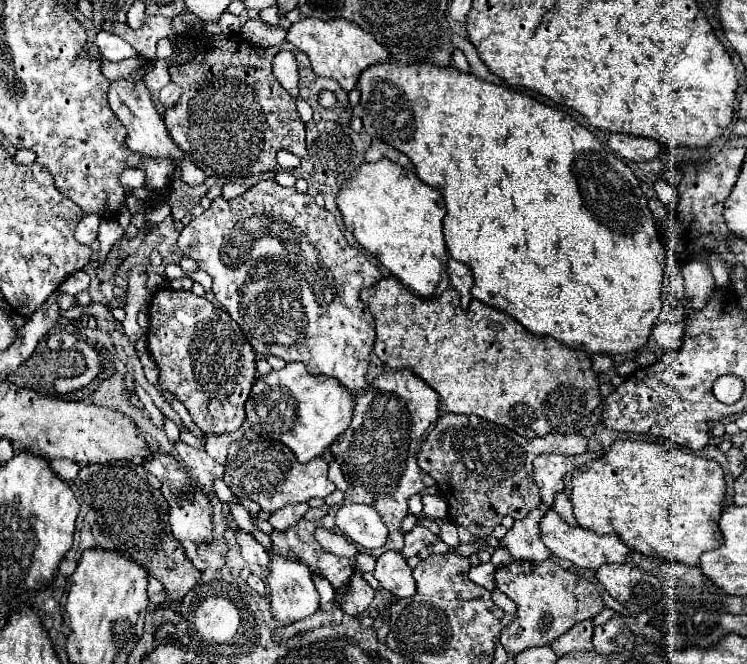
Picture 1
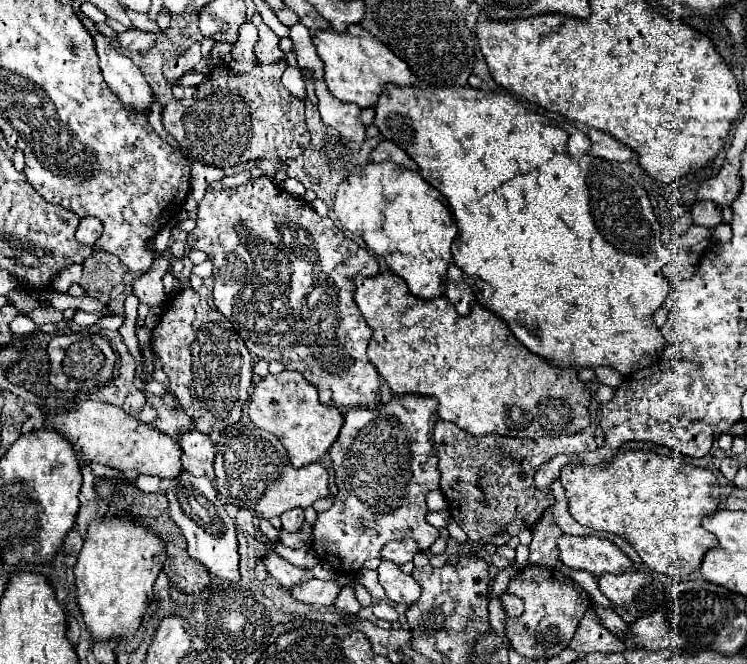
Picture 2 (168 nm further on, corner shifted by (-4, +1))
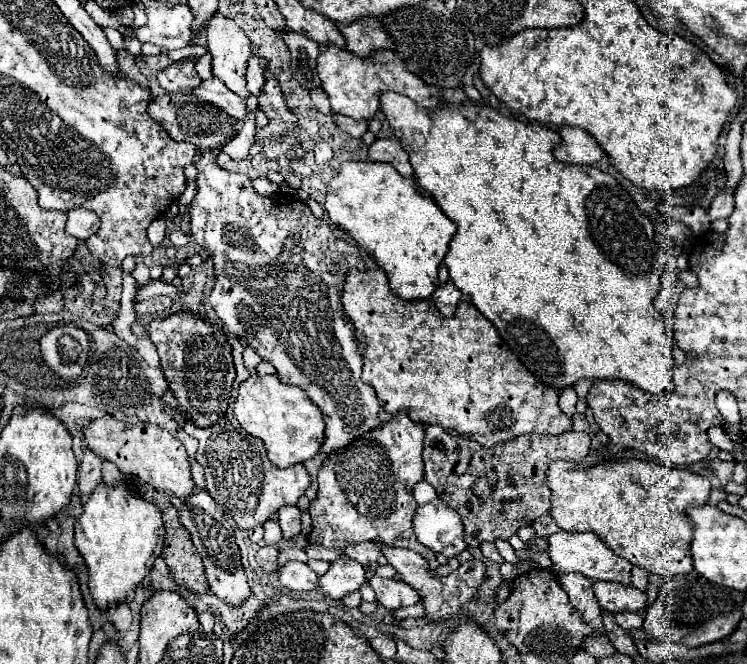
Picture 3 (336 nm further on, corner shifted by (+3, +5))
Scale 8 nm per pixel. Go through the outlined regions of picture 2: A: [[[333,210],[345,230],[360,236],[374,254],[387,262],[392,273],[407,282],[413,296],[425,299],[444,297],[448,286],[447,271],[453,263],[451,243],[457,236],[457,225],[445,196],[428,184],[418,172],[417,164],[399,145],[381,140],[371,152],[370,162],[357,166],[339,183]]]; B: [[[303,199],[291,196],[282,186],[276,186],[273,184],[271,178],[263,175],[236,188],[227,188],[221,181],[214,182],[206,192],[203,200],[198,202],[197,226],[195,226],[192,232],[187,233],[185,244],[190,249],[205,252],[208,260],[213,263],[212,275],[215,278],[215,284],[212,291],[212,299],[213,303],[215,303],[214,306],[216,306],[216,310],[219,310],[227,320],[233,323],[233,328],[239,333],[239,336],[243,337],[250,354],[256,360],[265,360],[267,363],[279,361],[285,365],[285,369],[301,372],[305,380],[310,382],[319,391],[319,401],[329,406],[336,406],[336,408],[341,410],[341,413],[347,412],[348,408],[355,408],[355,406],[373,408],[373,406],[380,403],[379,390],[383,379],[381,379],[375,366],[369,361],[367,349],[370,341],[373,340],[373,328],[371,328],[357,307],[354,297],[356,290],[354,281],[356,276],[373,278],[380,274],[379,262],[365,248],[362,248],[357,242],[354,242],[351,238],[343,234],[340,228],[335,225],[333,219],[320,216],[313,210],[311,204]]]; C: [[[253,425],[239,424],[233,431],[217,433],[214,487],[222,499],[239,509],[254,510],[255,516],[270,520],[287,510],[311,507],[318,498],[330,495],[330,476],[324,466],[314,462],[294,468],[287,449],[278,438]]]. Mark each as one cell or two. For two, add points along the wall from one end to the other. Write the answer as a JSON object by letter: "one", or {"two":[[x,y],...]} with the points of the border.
{"A":{"two":[[370,161],[394,161],[417,171]]},"B":"one","C":"one"}

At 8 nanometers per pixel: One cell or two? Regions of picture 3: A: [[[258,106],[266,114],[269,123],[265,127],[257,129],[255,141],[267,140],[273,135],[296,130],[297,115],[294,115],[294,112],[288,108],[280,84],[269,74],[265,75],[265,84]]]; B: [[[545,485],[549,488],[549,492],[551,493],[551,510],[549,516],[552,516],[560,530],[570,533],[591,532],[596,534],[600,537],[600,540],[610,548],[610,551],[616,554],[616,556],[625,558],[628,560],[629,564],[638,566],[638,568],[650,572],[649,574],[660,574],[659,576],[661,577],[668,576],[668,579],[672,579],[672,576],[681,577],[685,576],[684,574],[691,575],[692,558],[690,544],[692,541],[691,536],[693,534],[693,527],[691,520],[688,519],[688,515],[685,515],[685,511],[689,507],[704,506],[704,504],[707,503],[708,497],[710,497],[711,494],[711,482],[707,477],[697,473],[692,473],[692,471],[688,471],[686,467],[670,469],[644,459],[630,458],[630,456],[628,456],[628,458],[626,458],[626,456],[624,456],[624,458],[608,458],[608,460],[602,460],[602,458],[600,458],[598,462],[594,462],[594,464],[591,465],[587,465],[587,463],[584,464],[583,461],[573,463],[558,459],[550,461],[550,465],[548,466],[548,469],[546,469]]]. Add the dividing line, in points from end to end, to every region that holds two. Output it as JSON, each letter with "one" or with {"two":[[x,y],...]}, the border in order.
{"A":"one","B":"one"}

